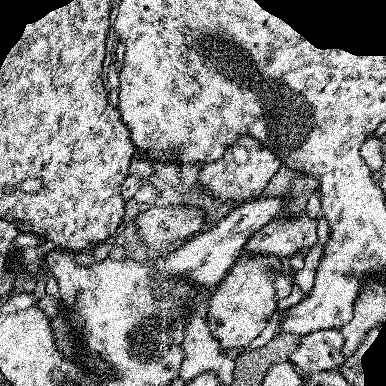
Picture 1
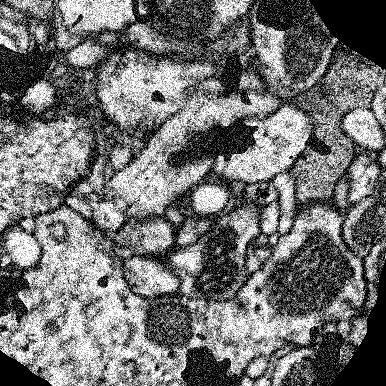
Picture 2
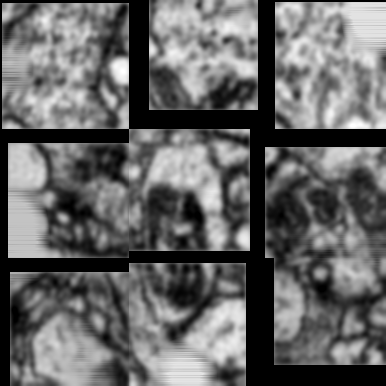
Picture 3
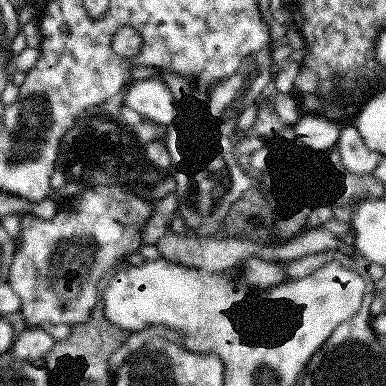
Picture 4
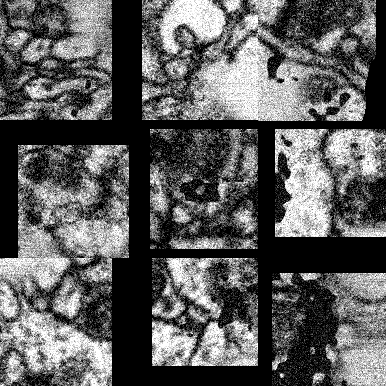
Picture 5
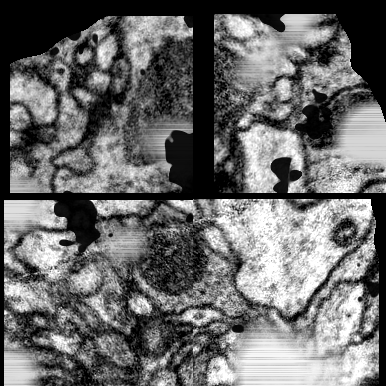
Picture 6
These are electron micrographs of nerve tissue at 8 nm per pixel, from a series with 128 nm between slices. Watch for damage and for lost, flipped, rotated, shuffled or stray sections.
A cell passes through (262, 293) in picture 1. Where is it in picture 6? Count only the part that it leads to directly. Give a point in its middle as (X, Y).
(290, 257)

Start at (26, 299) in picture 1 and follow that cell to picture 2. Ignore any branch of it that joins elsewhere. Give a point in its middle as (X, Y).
(66, 40)

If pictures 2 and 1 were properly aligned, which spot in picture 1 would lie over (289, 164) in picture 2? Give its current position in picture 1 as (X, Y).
(268, 318)

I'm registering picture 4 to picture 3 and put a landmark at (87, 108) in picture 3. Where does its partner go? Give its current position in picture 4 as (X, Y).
(307, 80)

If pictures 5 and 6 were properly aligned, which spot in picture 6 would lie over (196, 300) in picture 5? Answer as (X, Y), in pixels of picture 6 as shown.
(121, 122)

